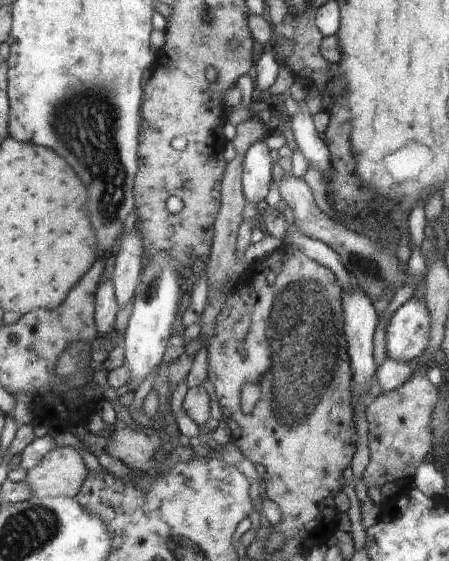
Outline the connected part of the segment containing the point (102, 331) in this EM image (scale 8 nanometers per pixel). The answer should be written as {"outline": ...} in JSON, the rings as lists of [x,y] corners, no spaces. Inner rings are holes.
{"outline":[[[111,278],[103,280],[96,289],[95,325],[98,336],[106,337],[112,330],[118,313],[118,303],[115,299],[115,290]]]}

